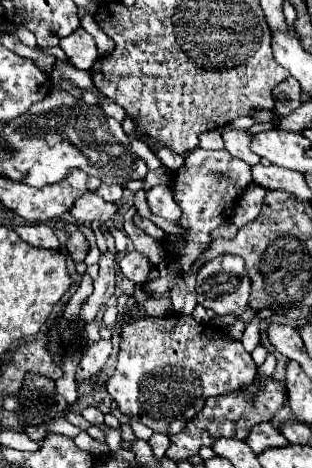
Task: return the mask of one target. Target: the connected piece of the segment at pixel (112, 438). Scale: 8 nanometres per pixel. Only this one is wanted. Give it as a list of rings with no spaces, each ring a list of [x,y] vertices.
[[[99,423],[97,427],[105,433],[105,443],[107,443],[109,451],[121,449],[121,429],[111,429],[111,427],[107,427],[105,423]]]

